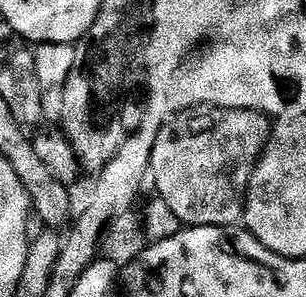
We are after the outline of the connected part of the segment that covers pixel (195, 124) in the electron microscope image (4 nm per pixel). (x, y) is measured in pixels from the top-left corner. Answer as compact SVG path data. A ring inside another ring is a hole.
M199 104L195 108L187 108L183 112L179 112L174 118L167 123L166 126L157 134L157 140L153 146L153 154L151 155L151 170L149 173L150 183L155 183L158 199L165 202L165 206L169 206L173 210L173 214L177 214L180 225L196 228L197 226L221 226L222 228L230 228L238 225L243 219L243 201L247 199L247 186L251 181L251 170L258 162L263 153L263 149L267 144L267 137L270 136L272 125L269 123L268 117L261 112L253 110L245 110L244 108L218 108L212 104Z

